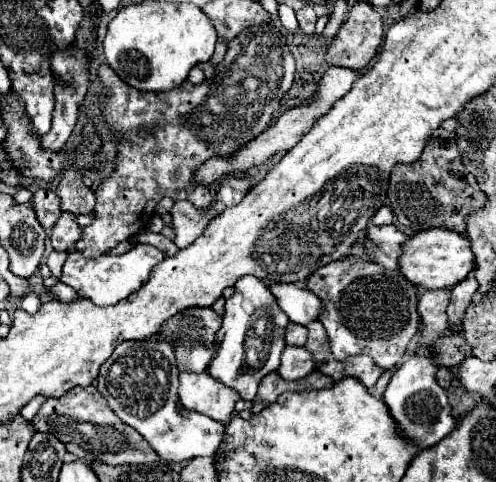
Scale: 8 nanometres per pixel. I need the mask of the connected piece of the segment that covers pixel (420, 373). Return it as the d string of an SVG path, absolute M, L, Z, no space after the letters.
M416 346L412 354L396 368L392 380L384 392L384 402L390 408L392 418L398 422L400 432L406 438L412 438L420 448L430 448L440 442L444 436L456 430L456 418L452 416L452 406L448 402L446 390L438 386L436 372L440 370L436 362L436 354L432 354L432 346Z

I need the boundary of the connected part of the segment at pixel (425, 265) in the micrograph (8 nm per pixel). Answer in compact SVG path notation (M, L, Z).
M432 228L418 232L402 246L400 256L400 272L416 286L426 290L440 290L440 288L452 288L460 284L464 278L468 278L470 272L476 270L476 258L472 254L472 246L466 236L460 236L452 230L444 228Z

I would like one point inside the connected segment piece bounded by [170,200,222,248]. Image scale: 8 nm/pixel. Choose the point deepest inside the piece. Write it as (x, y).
(189, 222)

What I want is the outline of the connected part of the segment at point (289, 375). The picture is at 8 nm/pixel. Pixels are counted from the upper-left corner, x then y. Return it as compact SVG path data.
M286 346L282 352L282 364L278 368L278 374L284 380L300 380L306 378L312 370L316 370L316 362L312 358L312 352L304 346Z

